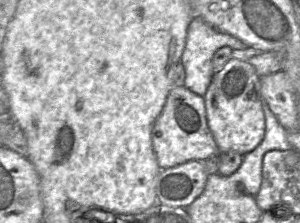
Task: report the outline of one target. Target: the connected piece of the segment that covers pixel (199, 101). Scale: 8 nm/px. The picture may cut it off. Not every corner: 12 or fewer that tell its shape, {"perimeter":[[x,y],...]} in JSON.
{"perimeter":[[171,87],[151,137],[160,169],[220,153],[204,97]]}

